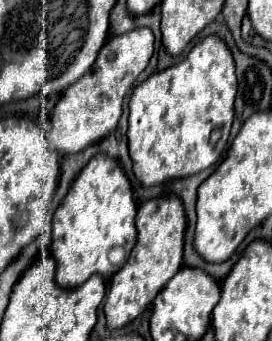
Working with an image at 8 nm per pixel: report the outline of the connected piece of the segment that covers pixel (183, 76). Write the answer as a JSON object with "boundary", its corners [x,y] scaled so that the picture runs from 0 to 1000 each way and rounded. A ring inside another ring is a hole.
{"boundary":[[[757,109],[662,185],[559,214],[478,284],[471,431],[493,513],[529,548],[721,513],[824,449],[860,355],[868,220],[853,155],[801,109]]]}

